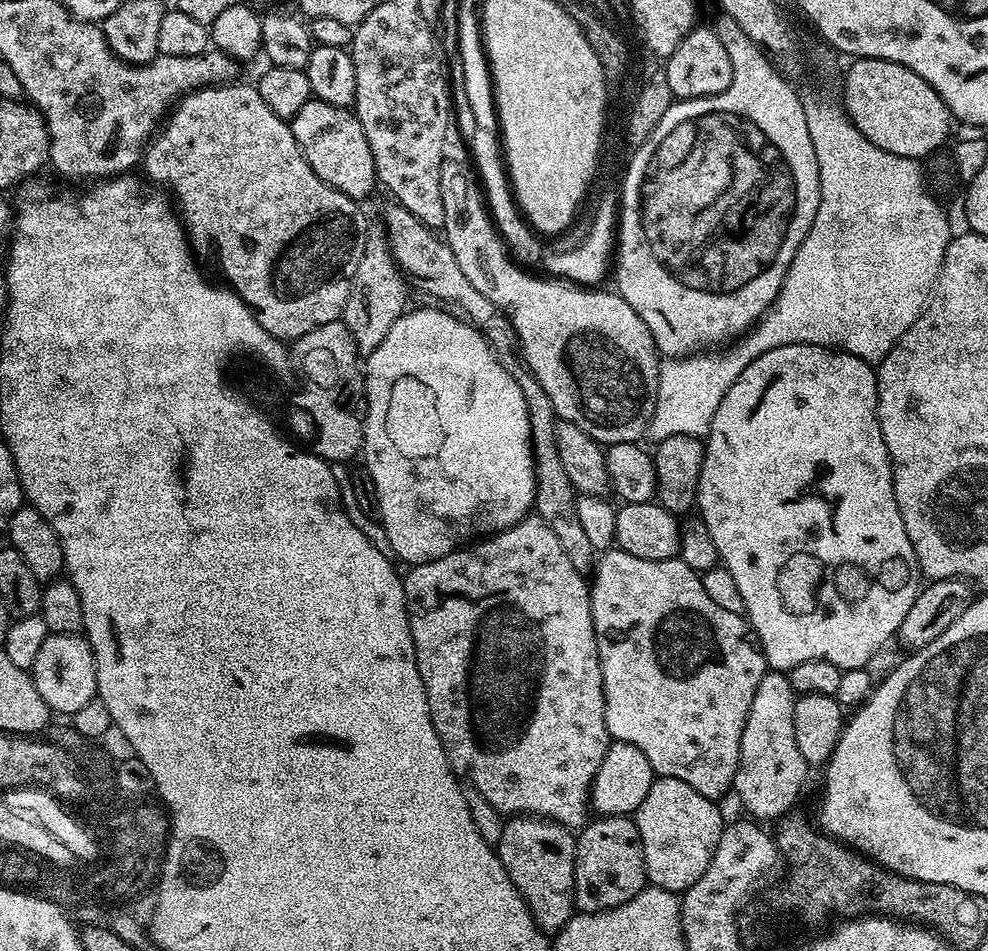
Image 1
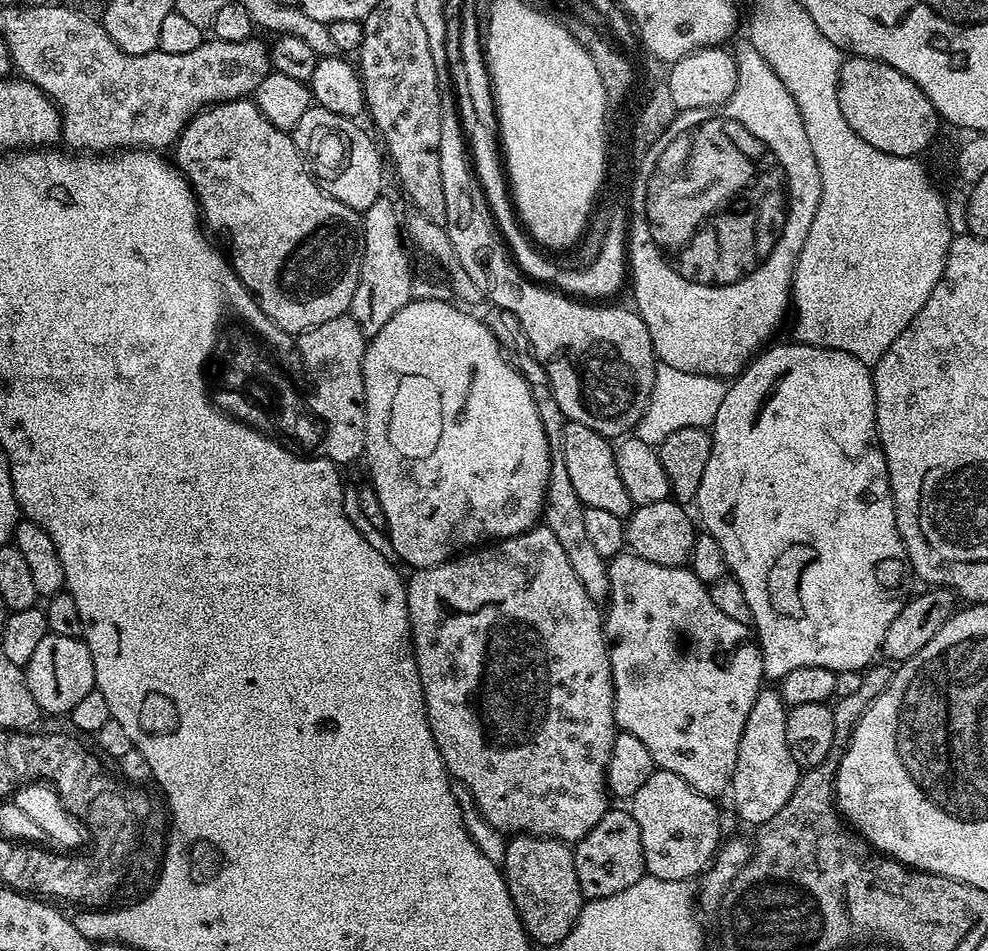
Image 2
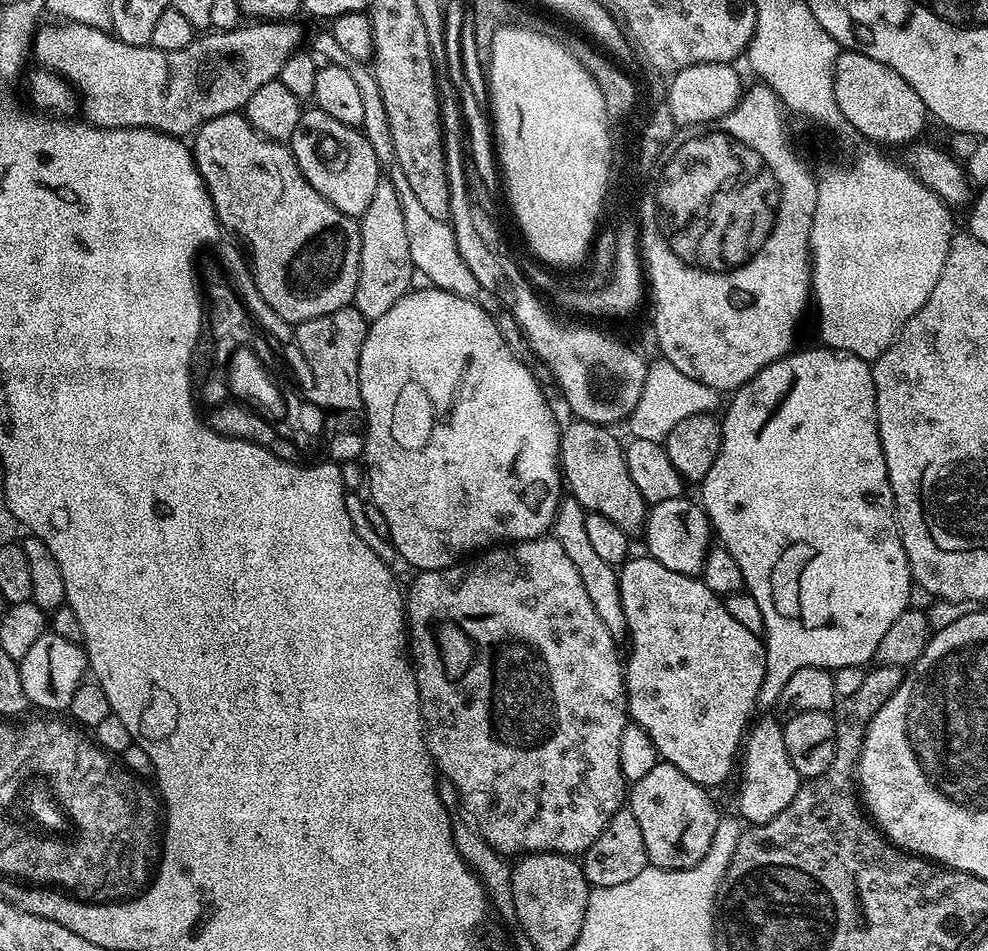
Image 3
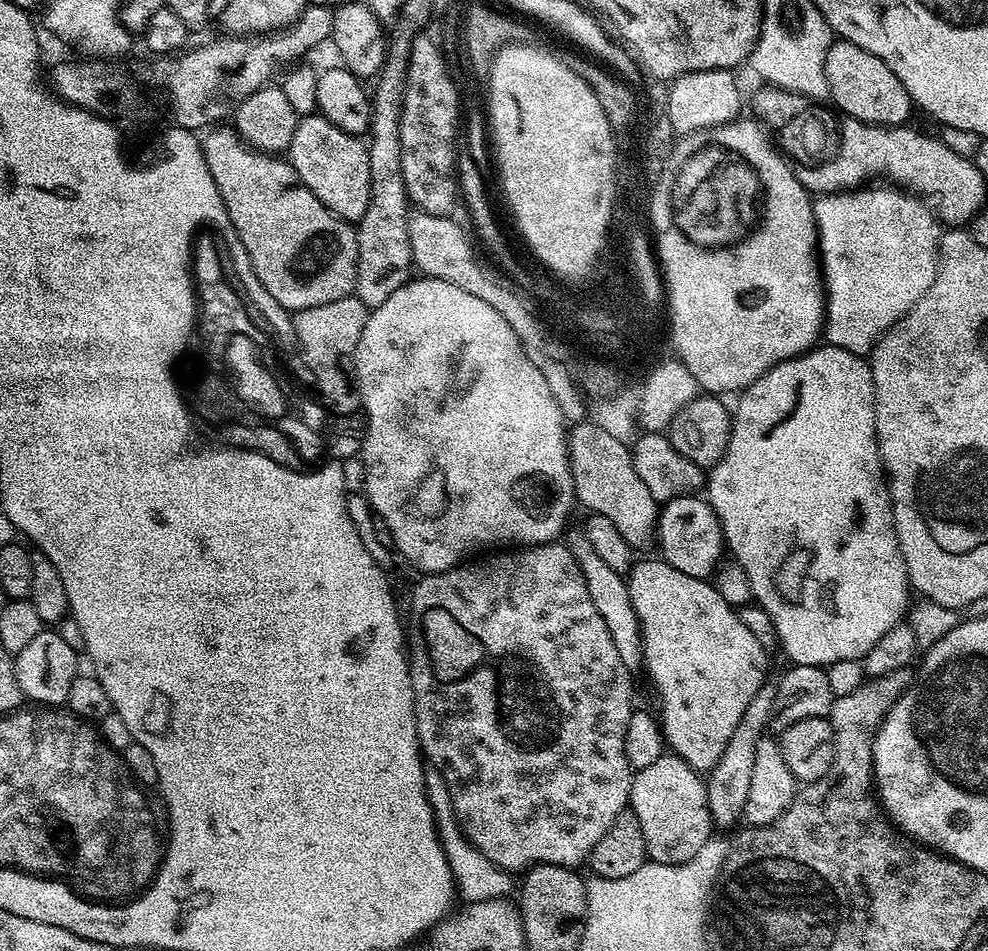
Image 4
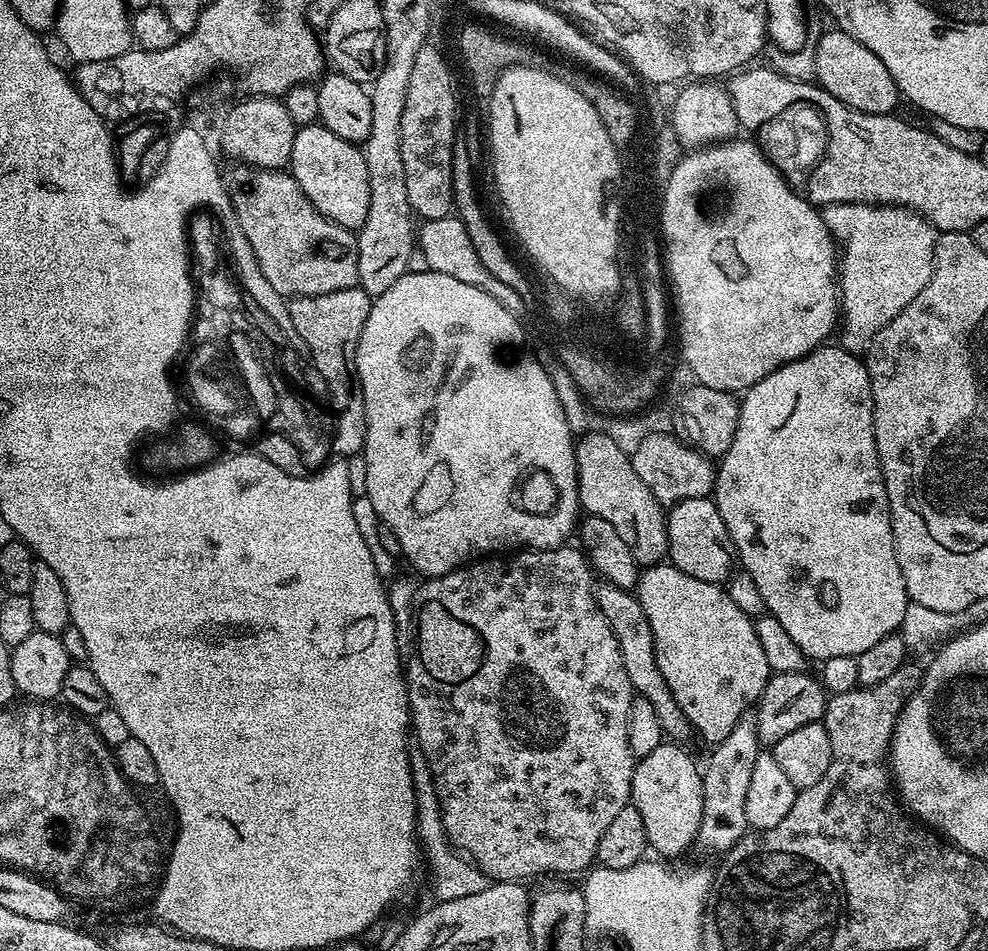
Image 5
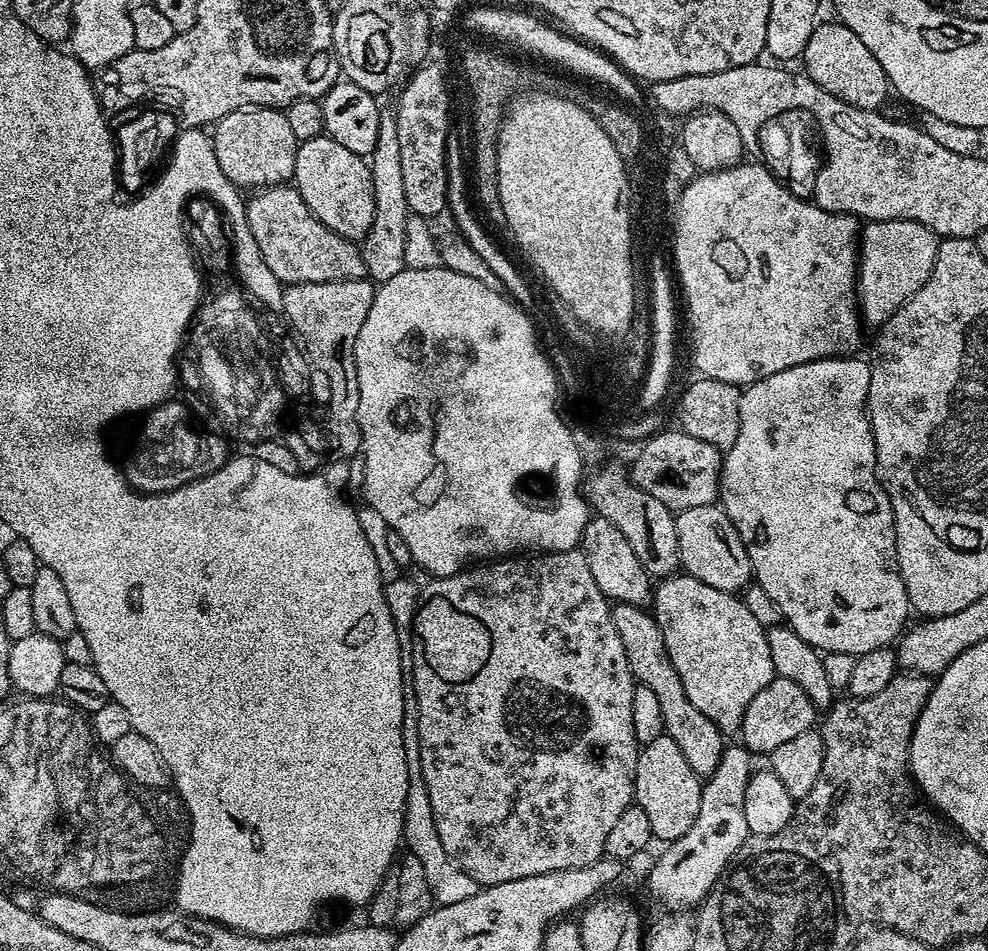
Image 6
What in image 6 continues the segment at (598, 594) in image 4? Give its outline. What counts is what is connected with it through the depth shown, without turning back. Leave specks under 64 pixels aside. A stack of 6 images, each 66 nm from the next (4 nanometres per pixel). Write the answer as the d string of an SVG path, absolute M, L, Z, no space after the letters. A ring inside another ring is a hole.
M613 603L611 609L614 630L618 630L618 638L622 638L622 650L626 650L626 662L633 677L639 683L650 686L650 690L654 690L658 697L666 735L678 742L682 754L686 754L686 762L690 762L697 776L711 776L726 747L725 733L714 722L710 722L710 718L706 718L706 714L702 714L702 710L698 710L690 698L686 698L686 690L682 690L682 678L678 678L678 670L674 670L666 654L666 642L655 616L647 607L635 604Z

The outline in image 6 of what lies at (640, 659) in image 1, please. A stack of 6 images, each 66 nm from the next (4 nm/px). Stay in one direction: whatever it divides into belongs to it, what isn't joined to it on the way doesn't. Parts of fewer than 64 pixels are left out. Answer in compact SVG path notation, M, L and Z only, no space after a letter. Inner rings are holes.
M673 574L663 577L655 585L650 601L650 611L662 630L662 638L666 642L666 654L670 658L674 670L678 670L678 678L682 678L682 690L686 690L686 698L690 698L690 702L694 702L694 706L698 710L702 710L702 714L706 714L706 718L710 718L710 722L714 722L721 732L725 734L735 733L746 714L746 706L750 706L754 694L758 694L758 690L765 688L774 678L774 662L770 662L770 644L767 631L751 616L750 610L746 610L743 599L737 593L714 590L714 586L706 586L706 582L698 582L698 578L687 574Z

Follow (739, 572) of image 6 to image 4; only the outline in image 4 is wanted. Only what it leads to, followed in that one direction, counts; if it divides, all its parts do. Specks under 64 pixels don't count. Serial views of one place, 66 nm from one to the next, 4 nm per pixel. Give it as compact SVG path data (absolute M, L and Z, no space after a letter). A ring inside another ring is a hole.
M696 494L663 501L656 518L655 543L658 548L660 544L659 555L674 566L674 570L682 570L682 574L690 574L699 580L708 580L715 573L726 552L722 526L714 510L707 499Z

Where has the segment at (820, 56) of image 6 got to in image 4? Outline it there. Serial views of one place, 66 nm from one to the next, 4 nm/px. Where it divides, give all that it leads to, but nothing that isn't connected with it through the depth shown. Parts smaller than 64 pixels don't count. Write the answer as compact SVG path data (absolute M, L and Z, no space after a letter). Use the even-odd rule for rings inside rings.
M837 39L826 54L826 82L831 103L845 117L860 120L864 124L883 124L885 126L904 126L909 123L908 115L914 112L914 105L906 86L874 54L854 46L854 42Z

